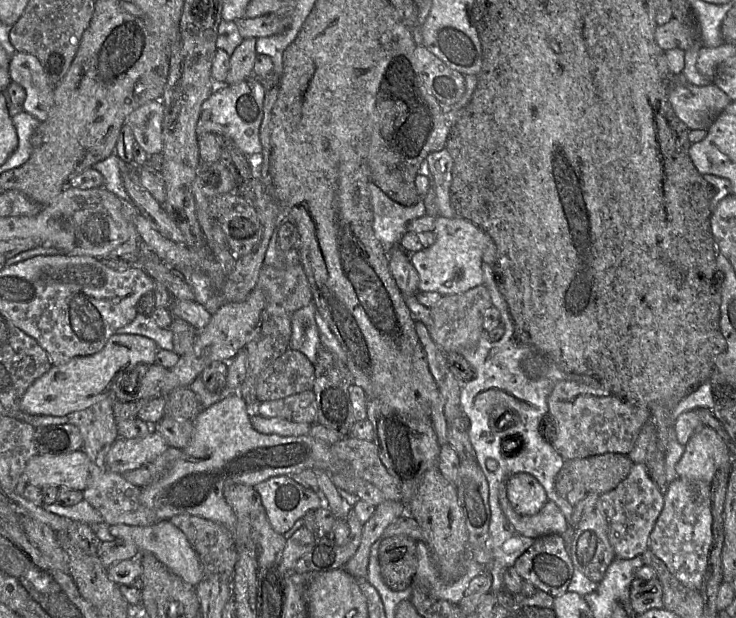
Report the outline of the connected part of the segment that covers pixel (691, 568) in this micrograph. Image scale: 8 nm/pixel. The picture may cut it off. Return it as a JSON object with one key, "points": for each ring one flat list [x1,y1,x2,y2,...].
{"points":[[676,478,663,496,663,509,649,536,648,549,684,586,699,591,712,545,711,483]]}

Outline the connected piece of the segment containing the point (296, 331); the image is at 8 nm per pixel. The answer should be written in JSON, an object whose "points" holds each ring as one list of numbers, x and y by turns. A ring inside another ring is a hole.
{"points":[[311,302,292,315,289,341,289,349,301,352,313,365,322,347,315,321,316,312,317,309]]}

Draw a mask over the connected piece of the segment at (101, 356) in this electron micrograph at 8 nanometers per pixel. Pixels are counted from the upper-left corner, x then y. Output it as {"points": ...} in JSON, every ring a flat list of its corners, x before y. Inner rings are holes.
{"points":[[114,334,99,352,53,365,26,390,20,402,20,409,32,415,62,417,88,408,109,391,116,377,137,365,154,364,158,351,159,347,152,339,139,335]]}

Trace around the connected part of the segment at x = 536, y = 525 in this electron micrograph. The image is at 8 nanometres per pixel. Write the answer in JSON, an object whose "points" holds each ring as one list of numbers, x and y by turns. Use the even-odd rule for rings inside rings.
{"points":[[504,480,499,485,499,503,505,517,517,533,537,539,549,534,563,535,567,531,569,524,553,501,547,501,536,515,530,517,515,513,507,498,506,484,507,480]]}

